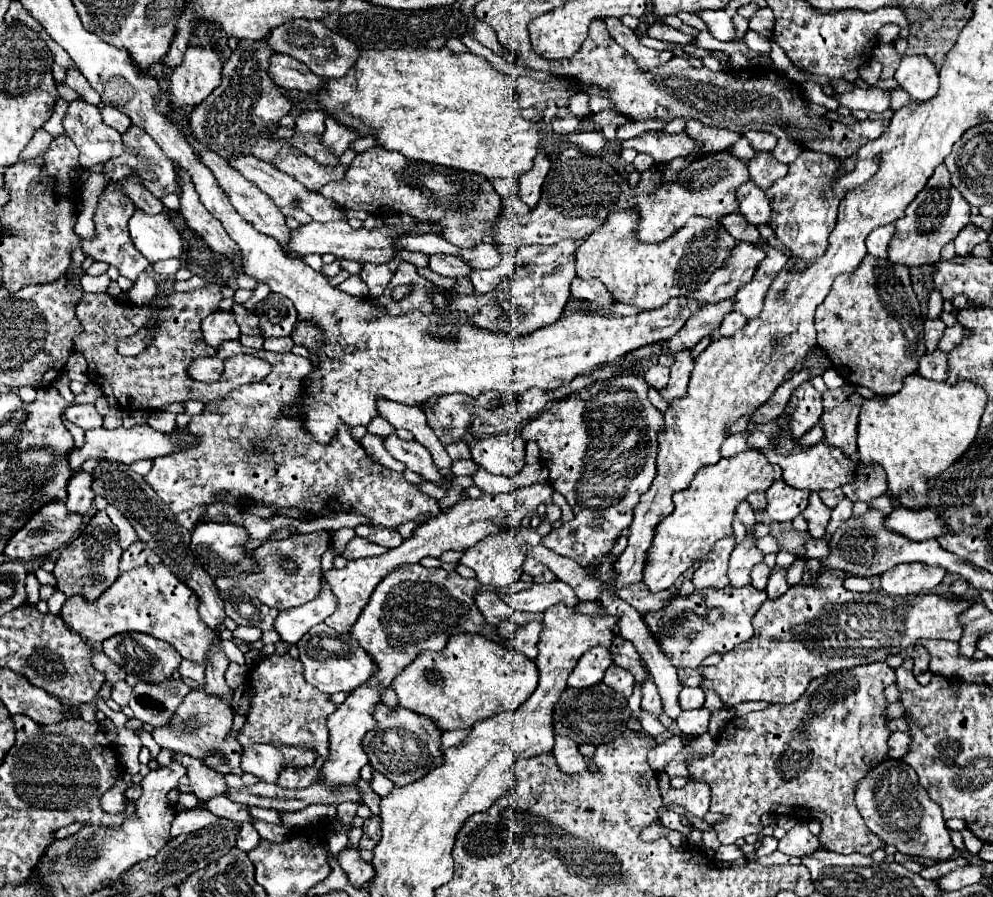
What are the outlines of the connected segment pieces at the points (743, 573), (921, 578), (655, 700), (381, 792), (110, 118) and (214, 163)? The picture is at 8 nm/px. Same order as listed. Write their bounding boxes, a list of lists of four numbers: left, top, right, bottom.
[[729,538,763,586],[881,564,945,596],[641,670,663,716],[371,770,395,798],[101,106,133,134],[199,150,289,246]]

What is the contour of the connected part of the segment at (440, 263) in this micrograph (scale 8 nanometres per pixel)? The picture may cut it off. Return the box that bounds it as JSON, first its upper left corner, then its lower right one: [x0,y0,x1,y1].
[429,254,473,278]

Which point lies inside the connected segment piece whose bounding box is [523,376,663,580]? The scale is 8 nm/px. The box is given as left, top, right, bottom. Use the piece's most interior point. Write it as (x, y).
(600, 445)

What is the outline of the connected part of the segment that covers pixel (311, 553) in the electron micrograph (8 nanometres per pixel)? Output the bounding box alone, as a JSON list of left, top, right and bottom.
[215,530,331,610]

